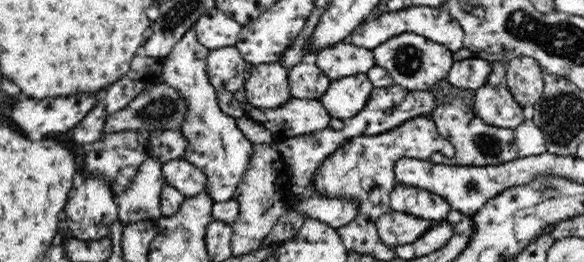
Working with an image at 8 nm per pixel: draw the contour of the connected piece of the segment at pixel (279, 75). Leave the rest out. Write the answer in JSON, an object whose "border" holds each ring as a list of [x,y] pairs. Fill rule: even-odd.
{"border":[[[277,63],[254,65],[245,79],[246,100],[258,109],[276,109],[291,98],[288,70]]]}

